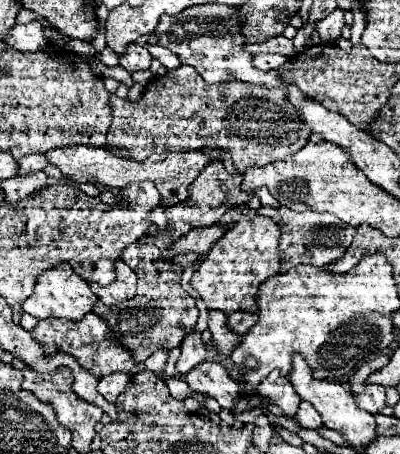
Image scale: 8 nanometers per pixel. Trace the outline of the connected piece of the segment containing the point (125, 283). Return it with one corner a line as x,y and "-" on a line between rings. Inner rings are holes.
116,260
116,280
108,286
90,284
92,292
102,300
104,304
116,304
122,300
130,300
136,294
136,274
120,260

